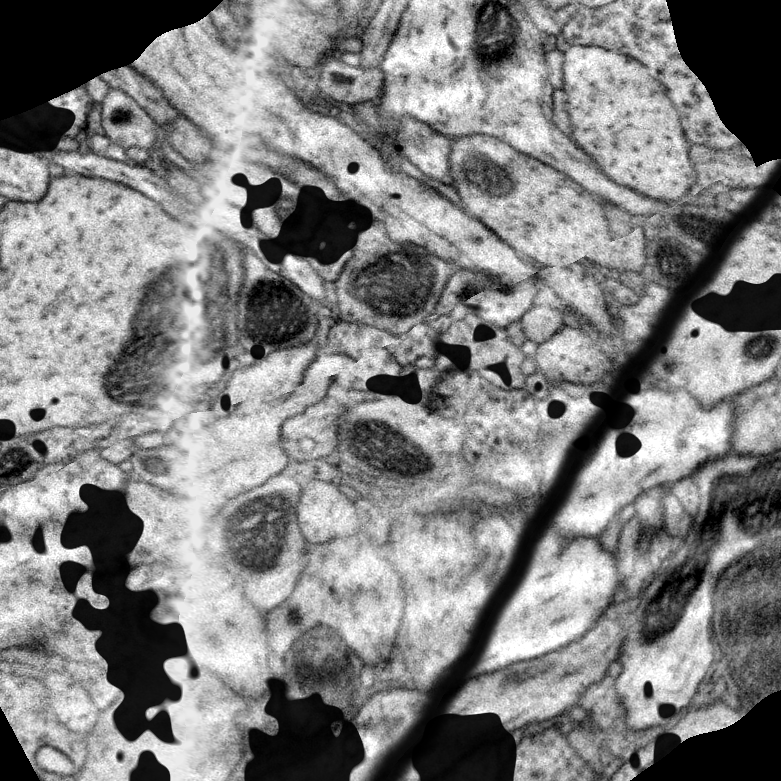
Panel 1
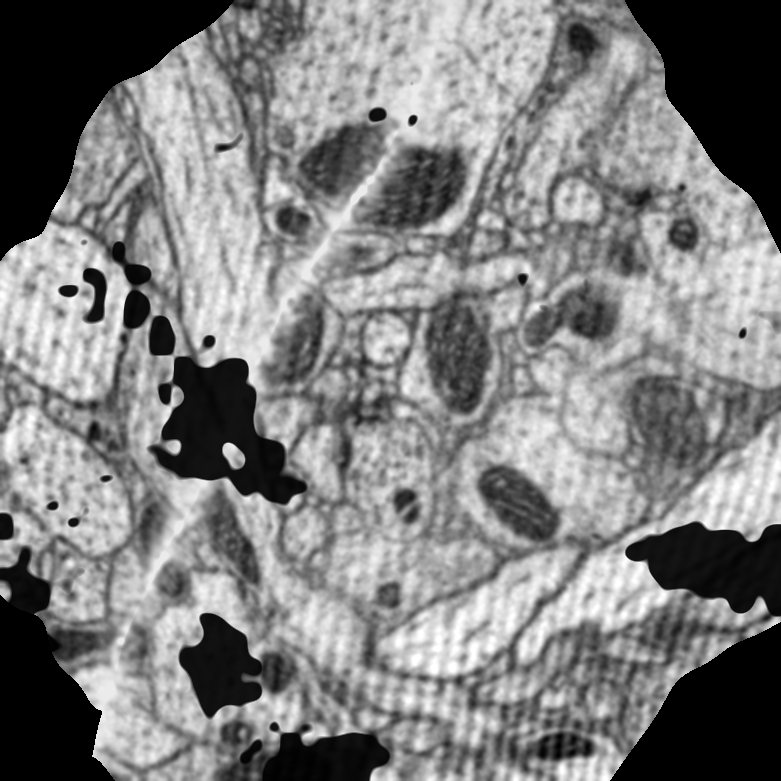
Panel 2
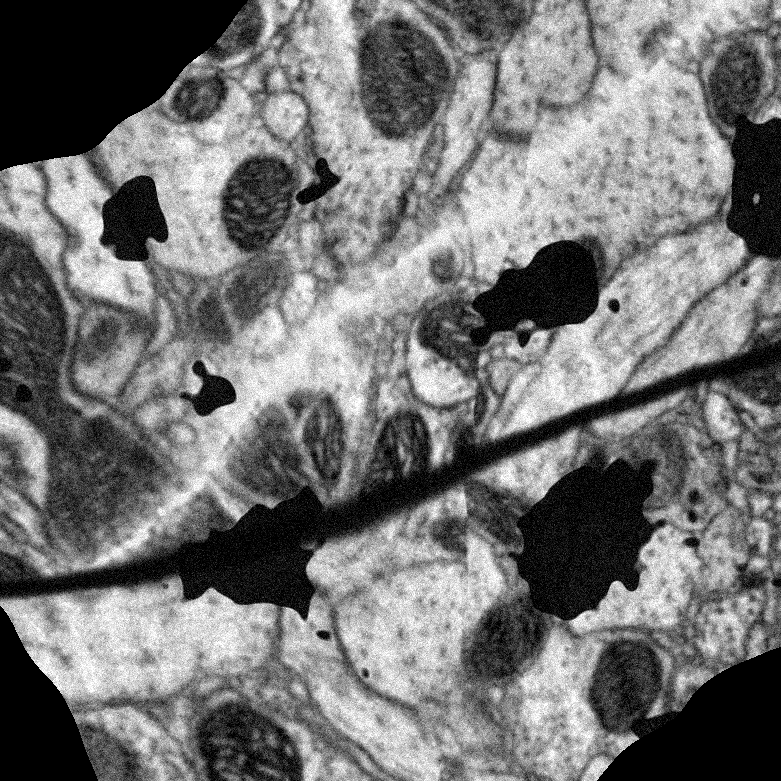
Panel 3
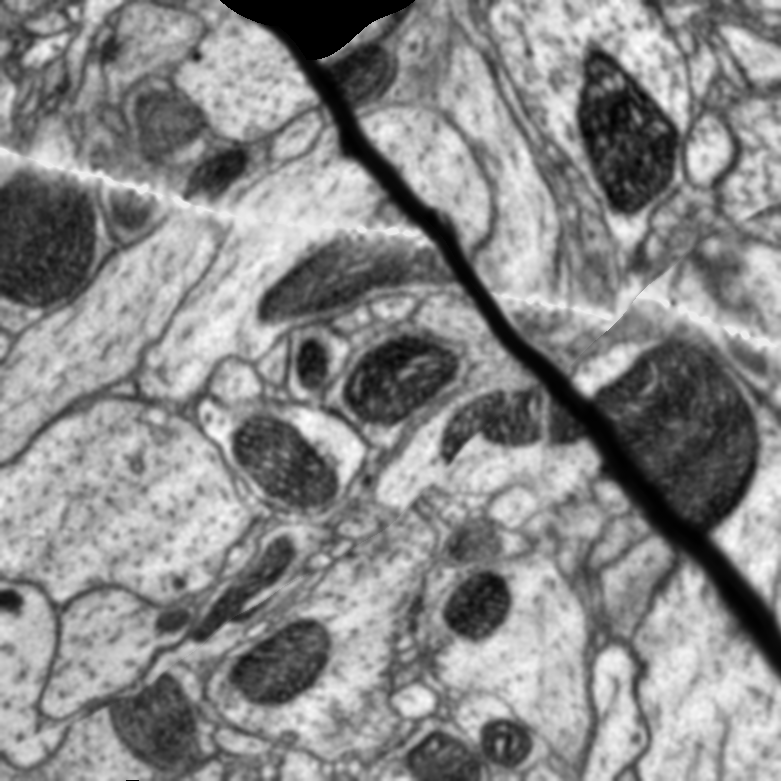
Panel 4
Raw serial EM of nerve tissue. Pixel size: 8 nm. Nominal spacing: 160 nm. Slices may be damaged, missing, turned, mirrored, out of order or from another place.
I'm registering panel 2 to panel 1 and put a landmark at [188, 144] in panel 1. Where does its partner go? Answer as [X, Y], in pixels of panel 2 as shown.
[235, 99]

